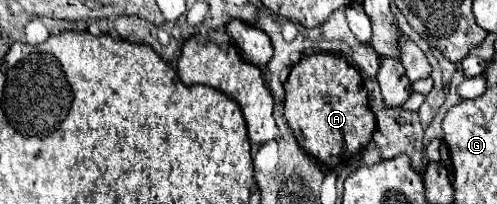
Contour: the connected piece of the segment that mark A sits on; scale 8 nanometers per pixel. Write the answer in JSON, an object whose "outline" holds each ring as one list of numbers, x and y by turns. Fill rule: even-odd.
{"outline":[[306,55,300,59,298,65,292,67,286,83,286,101,284,101,284,119,288,121,290,129,294,131,294,137,298,139,298,145,316,161,320,161,326,169,334,169,344,159,354,157,358,151,362,151,370,141,372,133,376,129,374,115,368,107,368,93,364,89,362,75,348,65,338,55]]}

